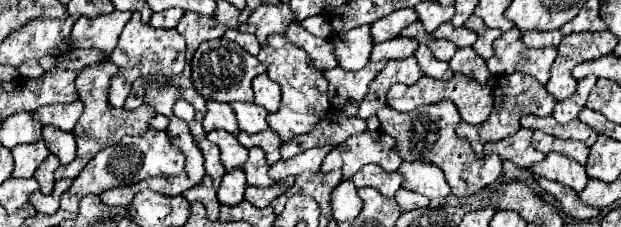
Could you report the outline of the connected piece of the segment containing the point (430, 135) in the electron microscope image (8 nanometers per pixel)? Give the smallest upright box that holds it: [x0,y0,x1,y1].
[377,101,501,199]

